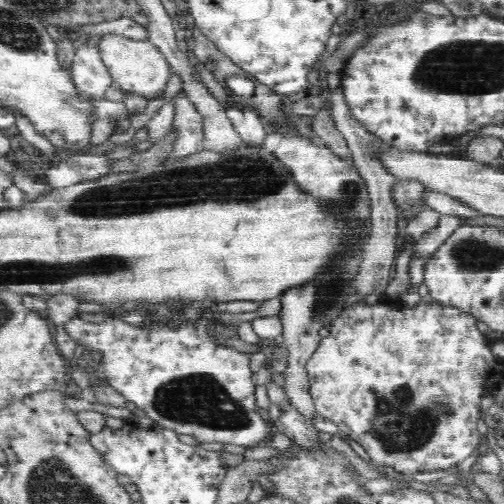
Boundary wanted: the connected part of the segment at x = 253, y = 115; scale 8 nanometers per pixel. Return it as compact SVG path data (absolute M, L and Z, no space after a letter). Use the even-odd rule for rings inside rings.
M225 104L225 106L227 117L245 146L262 148L266 138L266 130L258 111L250 106L245 106L244 108L236 104Z

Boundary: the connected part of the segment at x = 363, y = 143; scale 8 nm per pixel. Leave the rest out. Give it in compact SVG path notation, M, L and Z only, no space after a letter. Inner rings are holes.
M338 85L331 93L330 98L332 101L331 115L333 116L336 128L343 134L346 139L349 150L351 151L351 158L354 159L356 170L360 172L364 178L364 186L369 192L371 198L371 213L372 213L372 226L371 233L367 238L367 244L363 248L363 262L360 265L357 277L353 280L351 286L355 288L355 293L364 298L368 294L376 294L383 296L384 290L391 281L390 272L392 272L392 264L394 258L398 256L396 250L396 237L398 236L398 229L401 226L400 216L393 201L393 186L396 177L388 173L386 165L376 157L378 152L390 148L389 144L376 135L366 130L366 126L362 125L360 121L354 118L348 109L348 103L344 99L344 91L342 86Z

